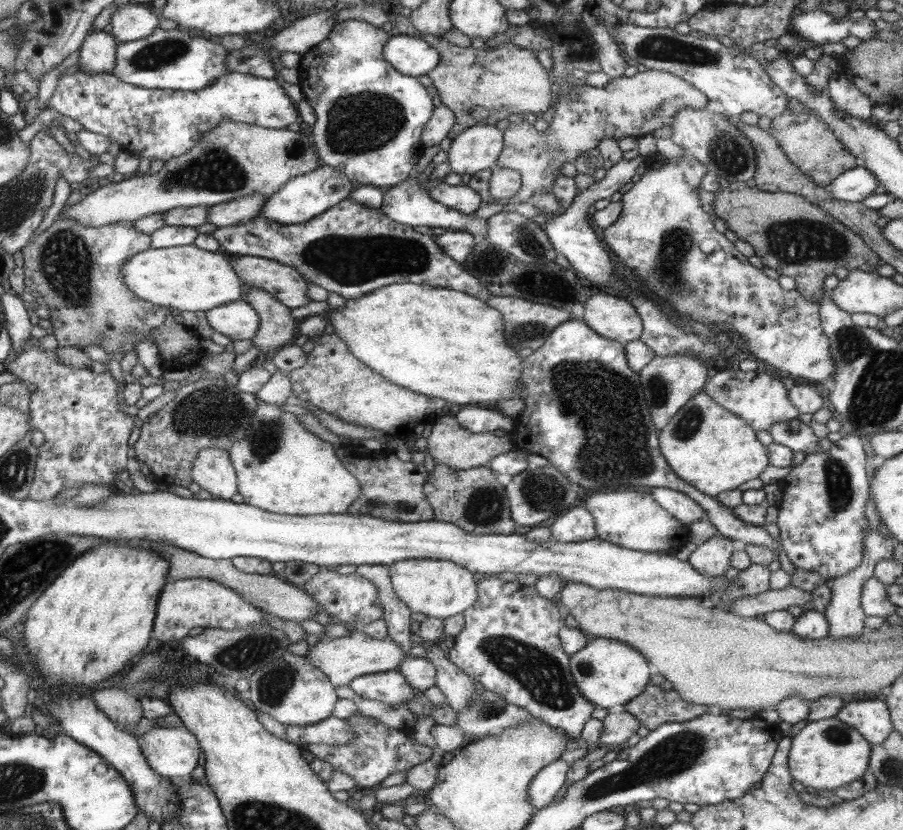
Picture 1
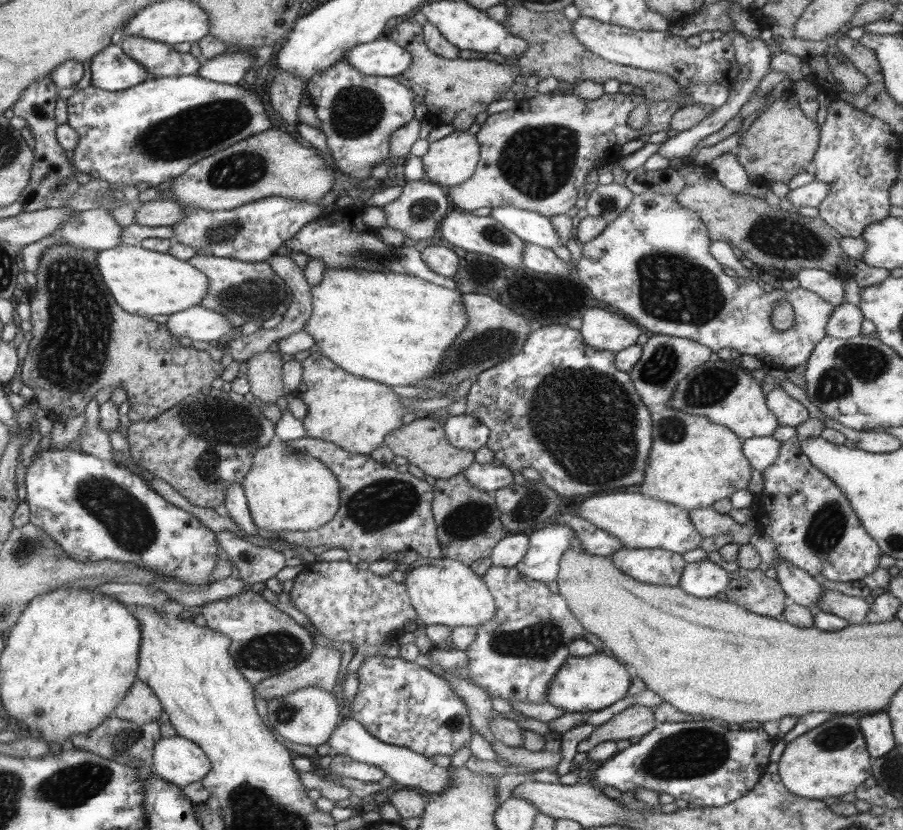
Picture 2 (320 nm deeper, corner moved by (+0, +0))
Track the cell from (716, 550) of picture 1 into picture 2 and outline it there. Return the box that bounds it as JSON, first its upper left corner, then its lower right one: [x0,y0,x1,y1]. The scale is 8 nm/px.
[679,558,730,598]

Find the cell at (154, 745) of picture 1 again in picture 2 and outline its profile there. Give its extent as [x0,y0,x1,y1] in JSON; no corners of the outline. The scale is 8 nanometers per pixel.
[153,736,212,786]

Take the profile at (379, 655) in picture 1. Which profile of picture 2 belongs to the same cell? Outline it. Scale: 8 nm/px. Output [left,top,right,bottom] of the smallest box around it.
[255,644,340,701]

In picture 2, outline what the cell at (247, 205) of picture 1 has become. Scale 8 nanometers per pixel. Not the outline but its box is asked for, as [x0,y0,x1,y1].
[135,198,184,227]

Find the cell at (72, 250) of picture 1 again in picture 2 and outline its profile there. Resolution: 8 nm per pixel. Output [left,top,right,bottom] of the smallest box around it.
[19,243,222,423]

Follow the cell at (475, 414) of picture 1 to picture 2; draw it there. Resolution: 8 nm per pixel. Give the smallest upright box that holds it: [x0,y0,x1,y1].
[444,416,490,451]

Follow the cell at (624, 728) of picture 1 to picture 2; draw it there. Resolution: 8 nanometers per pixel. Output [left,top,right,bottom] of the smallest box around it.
[577,706,656,752]

